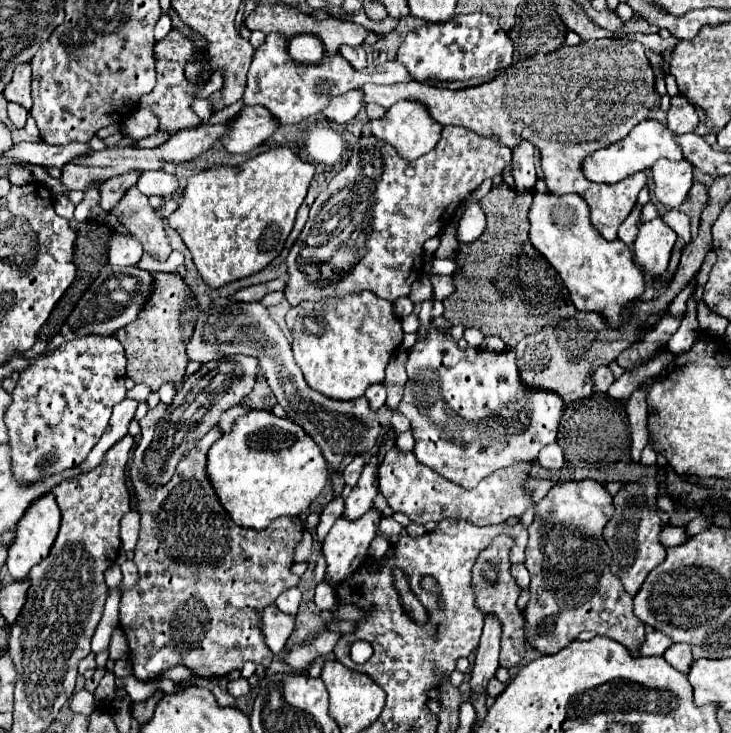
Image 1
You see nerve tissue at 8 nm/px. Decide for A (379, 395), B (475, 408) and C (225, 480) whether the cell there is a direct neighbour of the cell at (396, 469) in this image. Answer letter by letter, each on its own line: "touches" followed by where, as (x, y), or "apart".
A: apart
B: touches (459, 484)
C: apart

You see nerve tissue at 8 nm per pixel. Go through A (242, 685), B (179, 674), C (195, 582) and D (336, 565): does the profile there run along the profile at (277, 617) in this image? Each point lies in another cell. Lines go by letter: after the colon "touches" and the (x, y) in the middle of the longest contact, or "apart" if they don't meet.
A: apart
B: apart
C: touches (261, 631)
D: apart

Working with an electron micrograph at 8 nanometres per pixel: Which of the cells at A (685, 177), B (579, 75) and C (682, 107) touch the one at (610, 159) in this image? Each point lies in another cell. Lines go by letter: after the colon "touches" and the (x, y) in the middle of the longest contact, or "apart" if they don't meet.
A: touches (664, 158)
B: touches (607, 146)
C: touches (670, 130)

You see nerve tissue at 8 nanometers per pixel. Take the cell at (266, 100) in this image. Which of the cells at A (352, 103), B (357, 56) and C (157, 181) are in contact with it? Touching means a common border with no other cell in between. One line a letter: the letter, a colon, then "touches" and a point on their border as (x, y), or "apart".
A: touches (334, 98)
B: touches (349, 62)
C: apart

